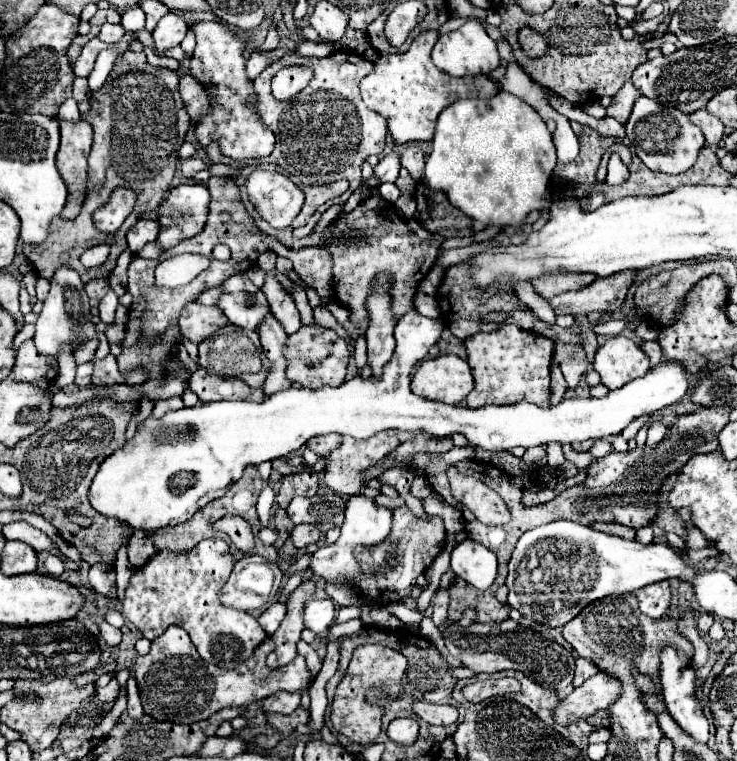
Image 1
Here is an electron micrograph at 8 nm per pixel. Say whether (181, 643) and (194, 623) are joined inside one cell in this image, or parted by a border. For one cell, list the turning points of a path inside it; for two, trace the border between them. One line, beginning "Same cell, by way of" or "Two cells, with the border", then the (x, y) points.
Two cells, with the border (152, 643), (155, 641), (155, 638), (161, 637), (169, 629), (169, 626), (178, 626), (189, 634), (199, 656), (205, 662), (215, 665)

